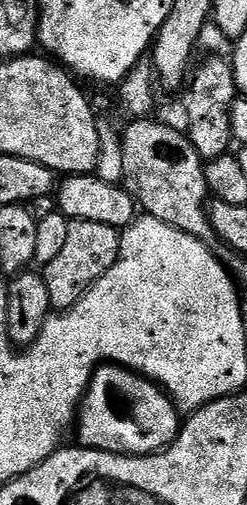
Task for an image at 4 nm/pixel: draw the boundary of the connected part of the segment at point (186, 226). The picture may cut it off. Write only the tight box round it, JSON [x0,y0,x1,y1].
[121,117,217,244]

